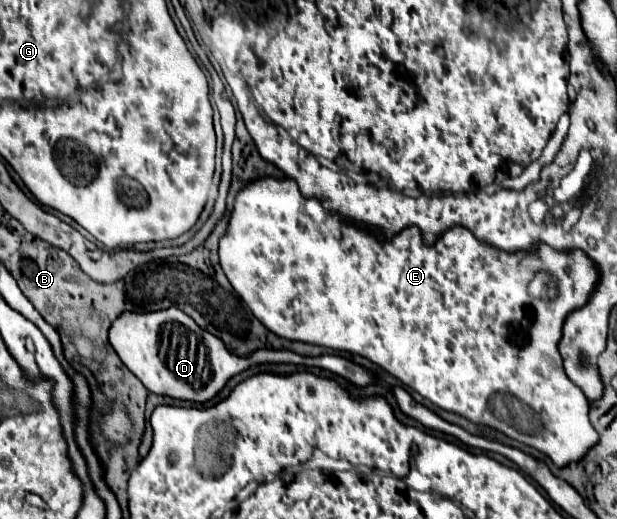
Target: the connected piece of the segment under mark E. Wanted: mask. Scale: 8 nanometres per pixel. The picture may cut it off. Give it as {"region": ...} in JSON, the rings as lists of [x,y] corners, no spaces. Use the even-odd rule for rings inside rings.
{"region":[[[262,177],[262,179],[254,179],[246,183],[244,189],[236,193],[236,201],[230,213],[226,235],[220,237],[218,255],[220,255],[220,265],[230,285],[236,289],[242,301],[246,301],[254,317],[274,335],[282,339],[290,339],[290,341],[302,341],[302,343],[328,347],[332,351],[346,351],[346,353],[356,353],[360,357],[366,357],[368,361],[376,363],[380,369],[396,377],[404,387],[410,387],[412,391],[420,393],[426,401],[434,403],[436,407],[458,413],[472,423],[488,425],[504,433],[510,439],[516,439],[528,447],[534,447],[542,451],[544,455],[548,455],[556,467],[580,461],[582,455],[586,455],[594,445],[598,445],[598,433],[588,419],[590,403],[586,395],[566,377],[564,367],[562,367],[562,357],[556,347],[560,341],[566,315],[584,307],[590,295],[594,293],[596,285],[600,283],[600,273],[598,273],[596,263],[580,249],[556,251],[548,247],[546,243],[538,243],[534,249],[526,253],[506,253],[506,251],[494,249],[492,245],[486,245],[484,241],[478,241],[474,233],[470,233],[470,229],[462,229],[462,227],[448,229],[446,233],[442,233],[442,237],[438,237],[438,241],[434,241],[434,245],[426,245],[422,241],[422,233],[418,233],[418,229],[414,227],[402,229],[402,233],[398,233],[398,237],[390,237],[390,241],[378,241],[378,237],[374,237],[374,233],[370,233],[368,229],[348,223],[338,213],[324,209],[318,197],[304,197],[298,191],[298,185],[294,179]],[[536,273],[548,273],[556,279],[556,295],[552,299],[546,299],[546,297],[536,299],[528,293],[528,283],[536,277]]]}

